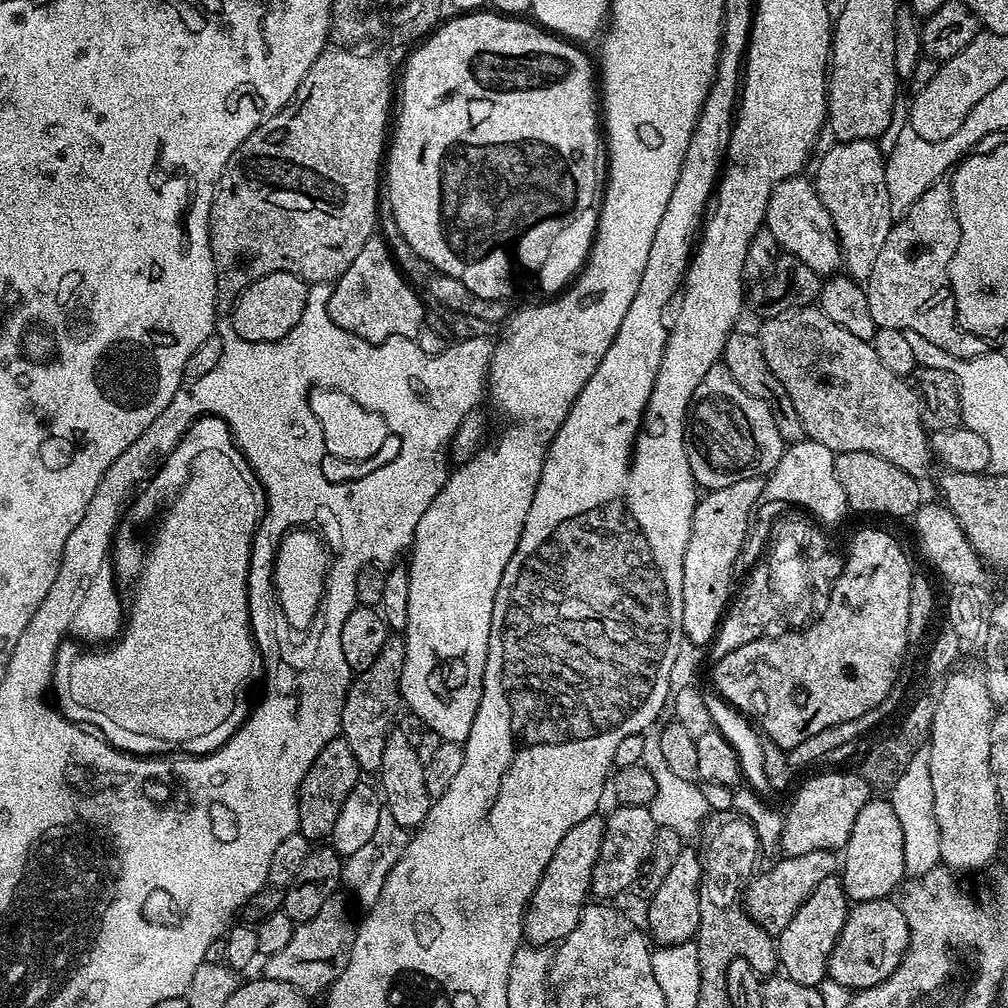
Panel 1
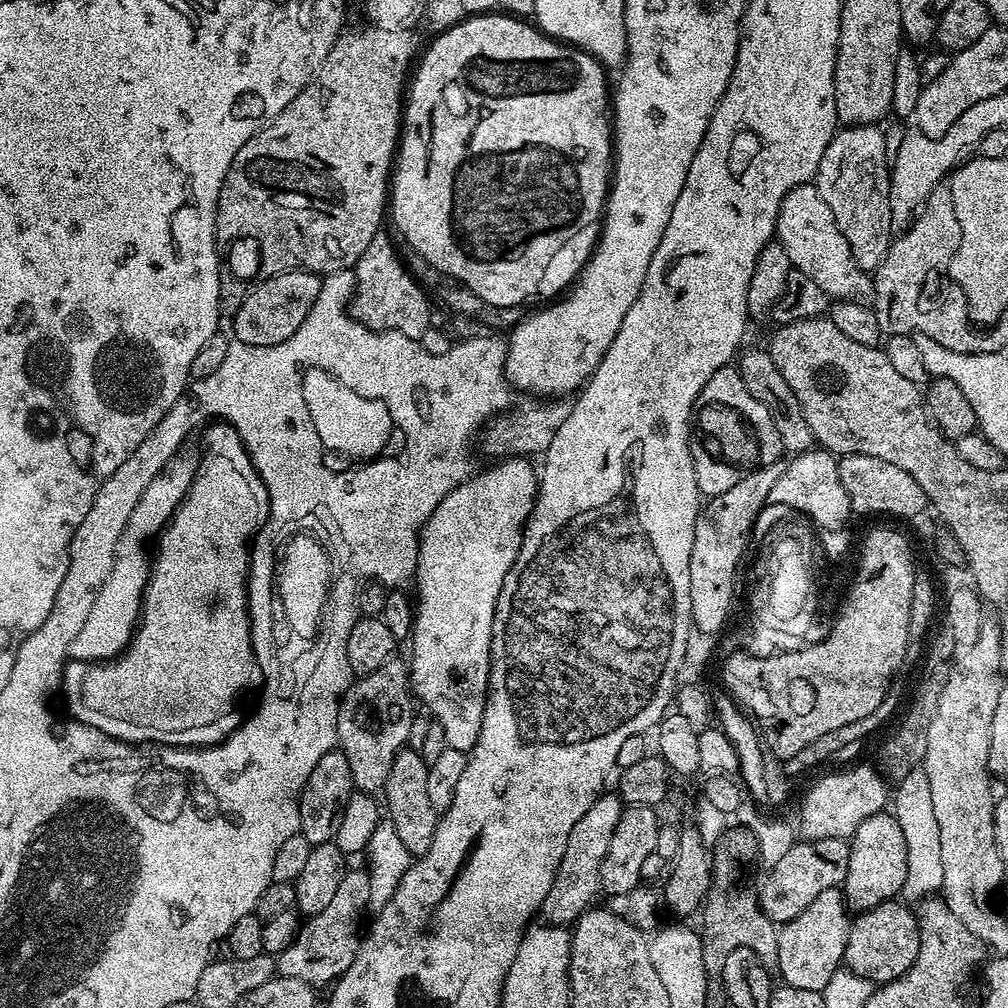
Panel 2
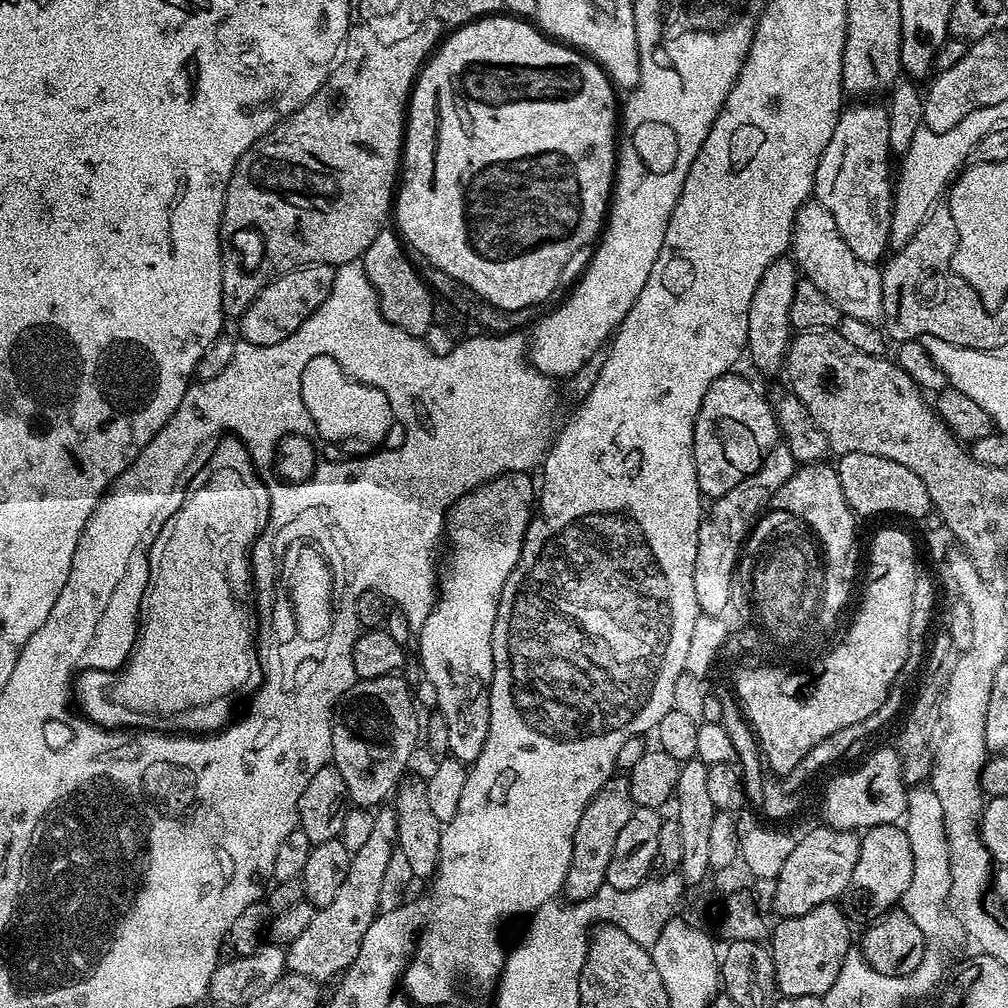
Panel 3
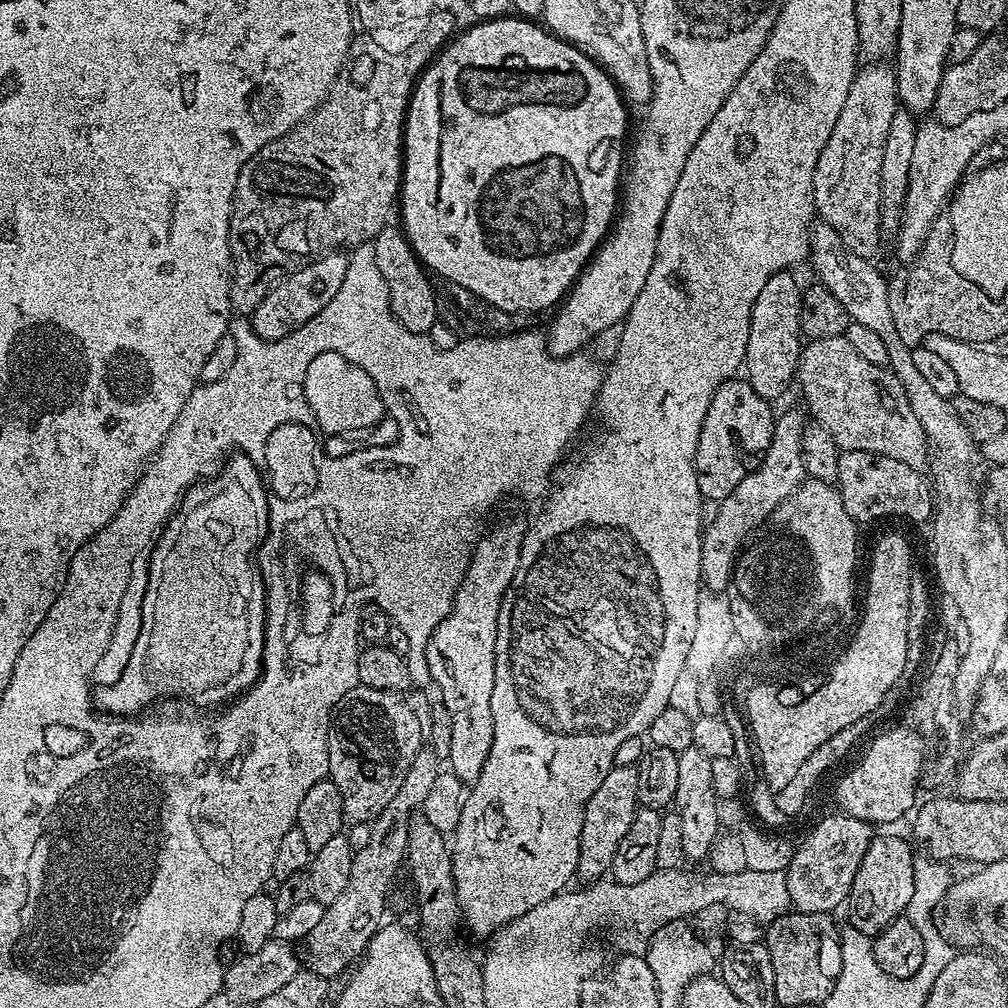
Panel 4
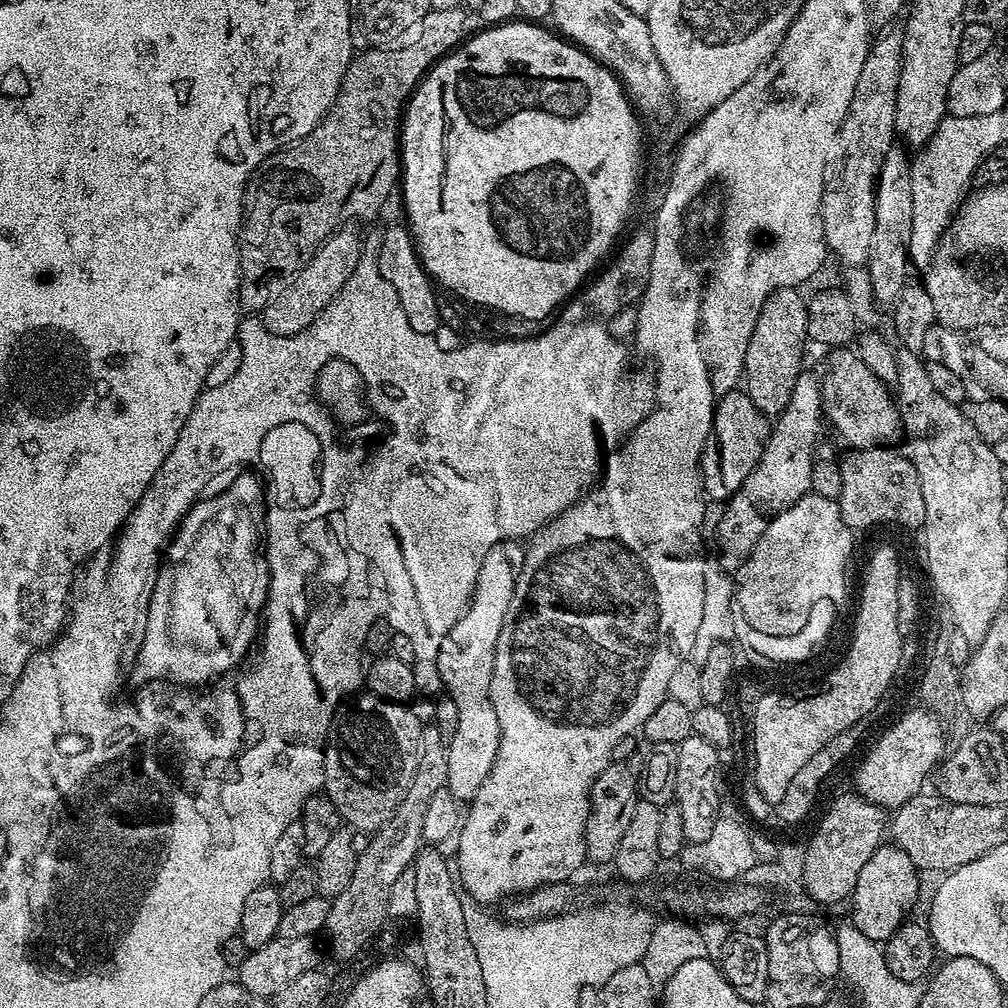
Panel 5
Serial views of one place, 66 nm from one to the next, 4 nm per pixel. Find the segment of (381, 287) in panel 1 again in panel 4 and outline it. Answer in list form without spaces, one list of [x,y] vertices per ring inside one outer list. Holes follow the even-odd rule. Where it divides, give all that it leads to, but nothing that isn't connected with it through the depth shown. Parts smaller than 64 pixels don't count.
[[[392,222],[385,224],[382,231],[376,235],[376,239],[371,241],[374,246],[374,259],[378,262],[378,270],[382,272],[382,278],[386,278],[386,286],[390,290],[390,306],[392,307],[392,313],[396,316],[396,321],[406,330],[417,334],[426,334],[438,323],[436,318],[438,292],[432,289],[432,284],[428,281],[430,279],[429,273],[416,257],[416,251],[412,249],[412,243],[408,241],[408,237],[397,225],[395,228],[394,224]]]

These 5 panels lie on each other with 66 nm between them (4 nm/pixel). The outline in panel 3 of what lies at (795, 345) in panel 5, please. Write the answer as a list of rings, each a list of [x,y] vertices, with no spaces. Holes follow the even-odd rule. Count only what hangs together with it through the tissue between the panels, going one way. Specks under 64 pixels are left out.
[[[781,258],[770,266],[766,266],[766,274],[762,274],[762,282],[758,282],[758,290],[754,290],[754,298],[750,298],[750,314],[748,315],[748,343],[746,345],[746,356],[747,359],[752,359],[752,364],[760,372],[765,372],[766,375],[772,376],[776,371],[783,369],[786,364],[786,357],[788,355],[788,346],[792,343],[792,338],[794,335],[794,329],[792,323],[790,322],[790,304],[794,302],[794,290],[796,289],[796,282],[798,279],[798,269],[796,266],[796,261],[791,258]]]

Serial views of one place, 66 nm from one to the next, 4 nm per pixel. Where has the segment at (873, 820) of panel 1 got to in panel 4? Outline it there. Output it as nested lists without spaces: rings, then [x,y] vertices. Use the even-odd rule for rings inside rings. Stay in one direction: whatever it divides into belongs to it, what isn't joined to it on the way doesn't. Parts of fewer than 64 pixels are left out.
[[[877,835],[866,850],[866,858],[862,858],[862,866],[858,866],[858,874],[854,874],[854,886],[850,886],[846,901],[848,920],[854,931],[867,938],[875,938],[890,922],[901,919],[908,911],[908,903],[914,895],[916,861],[913,845],[909,844],[900,836]]]

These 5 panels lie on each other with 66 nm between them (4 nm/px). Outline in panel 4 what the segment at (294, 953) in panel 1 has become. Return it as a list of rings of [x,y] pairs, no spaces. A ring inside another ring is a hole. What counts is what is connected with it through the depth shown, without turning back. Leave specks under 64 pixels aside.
[[[421,746],[418,754],[414,754],[414,762],[410,762],[410,770],[406,770],[406,778],[402,778],[402,786],[398,786],[398,794],[394,794],[394,798],[386,802],[382,814],[371,821],[369,828],[372,829],[364,845],[355,849],[350,878],[342,894],[326,905],[318,926],[314,926],[302,942],[302,964],[307,971],[333,978],[339,972],[347,973],[363,957],[370,938],[374,938],[376,931],[385,923],[384,907],[388,904],[388,891],[392,888],[396,871],[399,868],[401,871],[408,854],[408,835],[414,810],[423,805],[430,786],[434,786],[434,778],[438,778],[441,770],[442,761],[431,747]]]

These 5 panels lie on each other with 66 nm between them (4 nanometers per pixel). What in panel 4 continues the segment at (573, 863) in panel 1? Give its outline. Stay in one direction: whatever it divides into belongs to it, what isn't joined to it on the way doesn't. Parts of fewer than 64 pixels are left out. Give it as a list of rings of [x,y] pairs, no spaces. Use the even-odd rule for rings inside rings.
[[[613,766],[610,774],[602,778],[602,786],[590,794],[586,802],[586,810],[582,818],[582,838],[578,846],[578,866],[576,876],[584,882],[595,882],[607,877],[612,870],[614,854],[618,854],[618,846],[626,830],[630,830],[630,822],[634,822],[634,814],[638,807],[638,774],[639,767]]]

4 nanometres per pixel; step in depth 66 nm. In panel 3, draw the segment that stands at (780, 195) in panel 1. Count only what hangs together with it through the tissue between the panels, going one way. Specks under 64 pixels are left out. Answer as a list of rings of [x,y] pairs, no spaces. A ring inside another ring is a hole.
[[[809,198],[798,210],[792,227],[790,256],[796,261],[803,279],[814,282],[814,286],[818,286],[818,290],[822,290],[822,294],[826,294],[844,316],[871,324],[883,321],[883,271],[876,264],[862,262],[854,255],[834,222],[834,214],[830,214],[830,210],[815,198]]]

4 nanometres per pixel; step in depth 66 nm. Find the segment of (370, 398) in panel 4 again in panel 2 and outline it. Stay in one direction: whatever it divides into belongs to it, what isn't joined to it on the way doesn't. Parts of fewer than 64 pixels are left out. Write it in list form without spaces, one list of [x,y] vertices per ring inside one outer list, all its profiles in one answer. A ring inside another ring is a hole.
[[[308,368],[303,376],[303,401],[310,413],[312,428],[318,431],[325,449],[339,451],[347,457],[367,461],[379,457],[395,424],[384,400],[368,399],[353,386],[342,383],[328,371]]]

